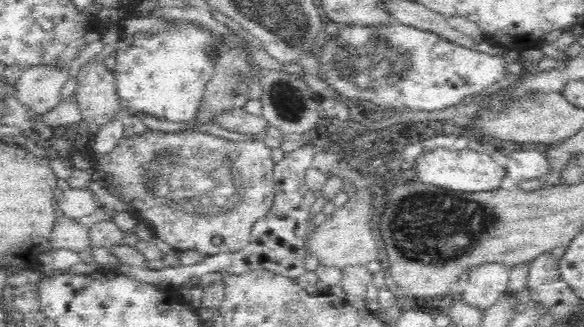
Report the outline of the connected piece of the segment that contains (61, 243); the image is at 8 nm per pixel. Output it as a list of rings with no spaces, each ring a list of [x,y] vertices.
[[[56,207],[58,219],[49,237],[48,247],[53,249],[68,249],[79,255],[82,251],[94,247],[89,228],[79,224],[73,217],[63,216]]]

